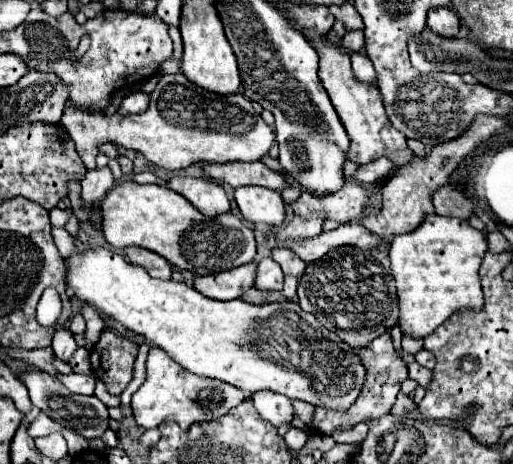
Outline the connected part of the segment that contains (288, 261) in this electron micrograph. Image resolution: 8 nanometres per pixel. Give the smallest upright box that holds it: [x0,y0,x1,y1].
[271,248,305,278]

